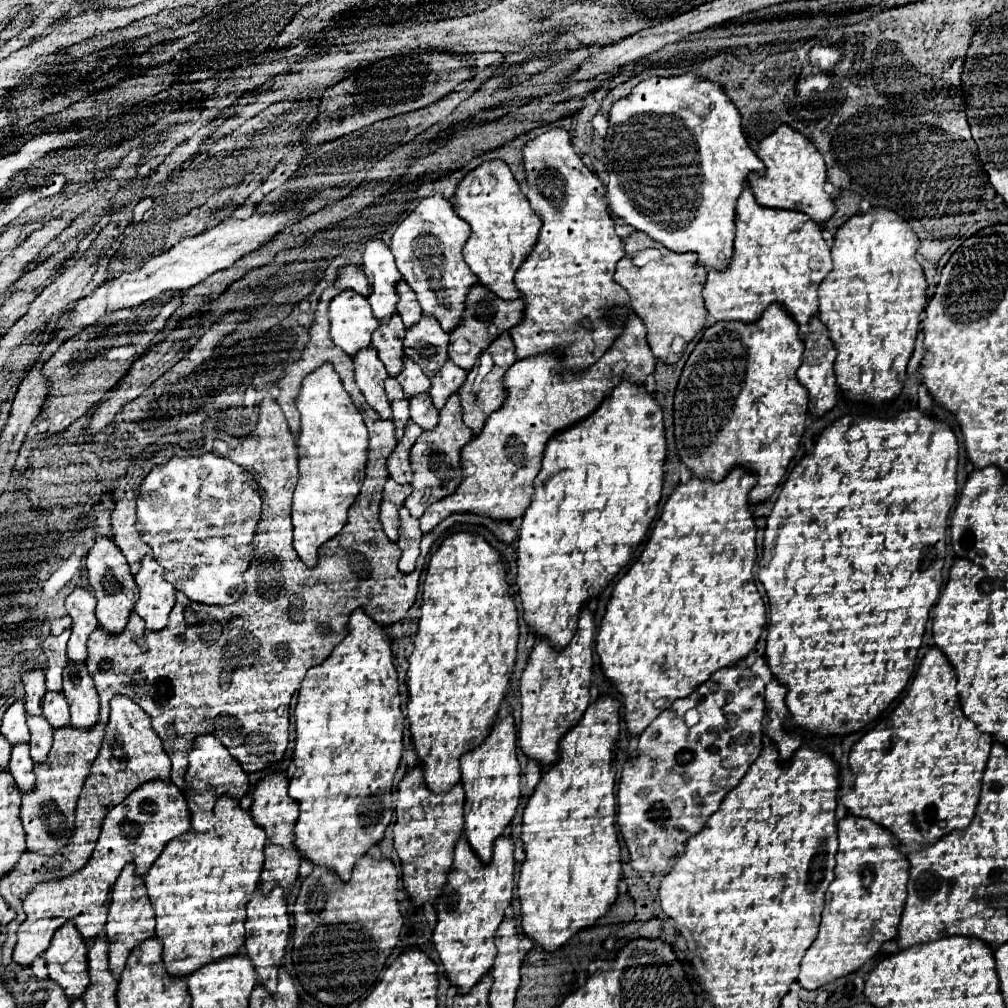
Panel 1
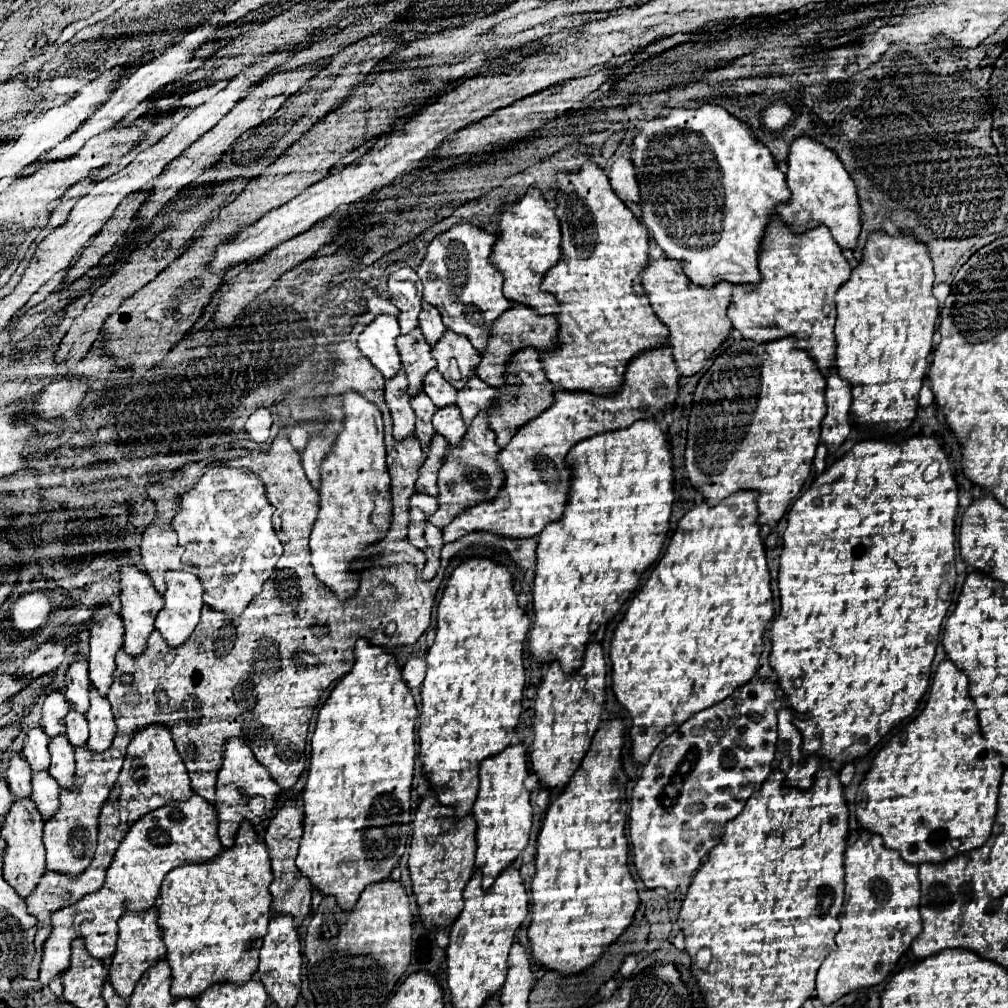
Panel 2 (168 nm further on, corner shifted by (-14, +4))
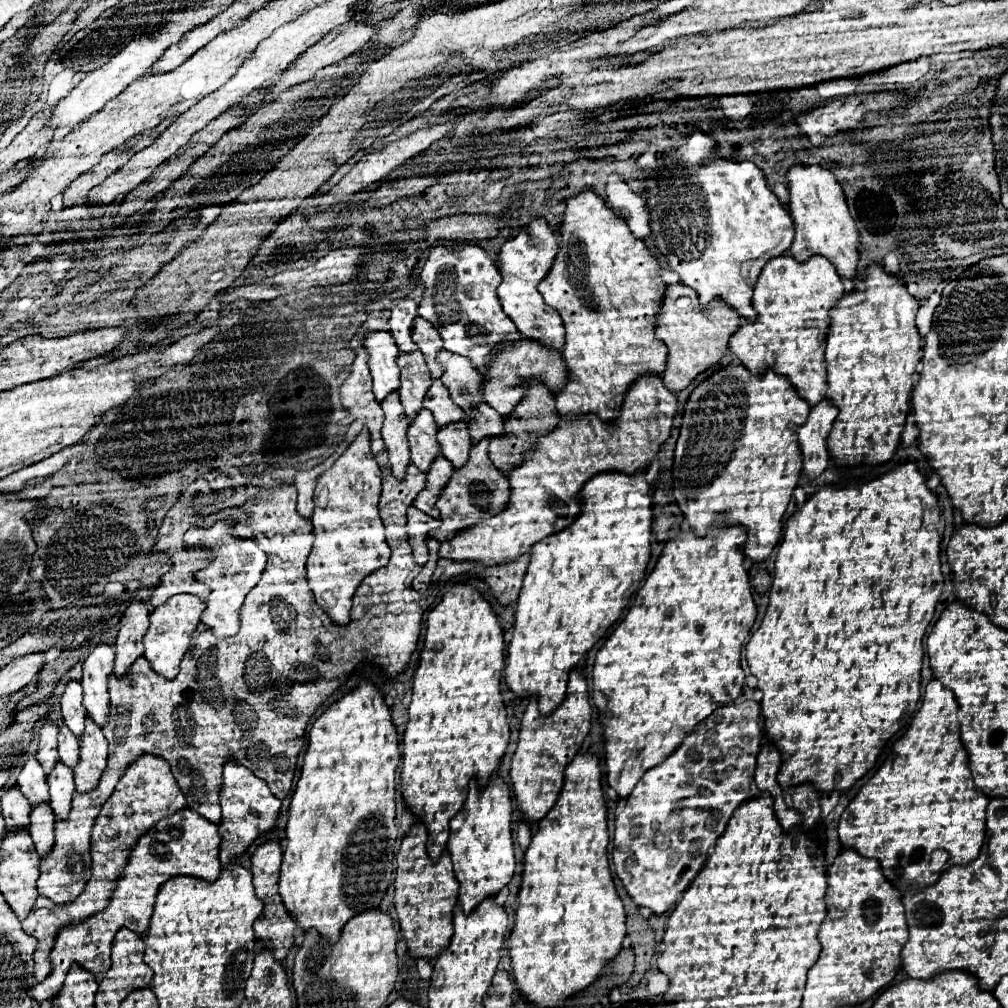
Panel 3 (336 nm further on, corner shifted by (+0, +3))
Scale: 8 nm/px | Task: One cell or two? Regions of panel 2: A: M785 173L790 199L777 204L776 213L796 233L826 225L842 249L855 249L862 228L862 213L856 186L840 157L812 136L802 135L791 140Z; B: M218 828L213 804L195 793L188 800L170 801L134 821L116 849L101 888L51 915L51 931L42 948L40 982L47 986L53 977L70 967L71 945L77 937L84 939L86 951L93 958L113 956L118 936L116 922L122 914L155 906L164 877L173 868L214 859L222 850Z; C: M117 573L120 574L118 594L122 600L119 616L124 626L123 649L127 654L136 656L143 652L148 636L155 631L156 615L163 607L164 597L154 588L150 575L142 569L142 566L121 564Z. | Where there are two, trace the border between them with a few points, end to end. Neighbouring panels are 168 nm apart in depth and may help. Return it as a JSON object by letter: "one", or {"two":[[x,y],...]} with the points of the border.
{"A":"one","B":"one","C":"one"}

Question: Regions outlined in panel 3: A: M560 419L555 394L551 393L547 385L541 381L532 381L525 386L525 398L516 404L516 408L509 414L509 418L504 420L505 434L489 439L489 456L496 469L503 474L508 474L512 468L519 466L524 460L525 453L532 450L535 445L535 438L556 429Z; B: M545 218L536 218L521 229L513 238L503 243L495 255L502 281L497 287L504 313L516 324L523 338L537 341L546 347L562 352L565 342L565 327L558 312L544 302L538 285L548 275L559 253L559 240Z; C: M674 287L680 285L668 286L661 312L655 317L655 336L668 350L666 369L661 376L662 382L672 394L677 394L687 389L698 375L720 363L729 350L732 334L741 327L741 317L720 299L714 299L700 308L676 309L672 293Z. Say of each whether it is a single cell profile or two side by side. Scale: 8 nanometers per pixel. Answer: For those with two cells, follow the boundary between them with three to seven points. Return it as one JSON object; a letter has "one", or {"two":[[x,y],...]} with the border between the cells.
{"A":"one","B":"one","C":"one"}

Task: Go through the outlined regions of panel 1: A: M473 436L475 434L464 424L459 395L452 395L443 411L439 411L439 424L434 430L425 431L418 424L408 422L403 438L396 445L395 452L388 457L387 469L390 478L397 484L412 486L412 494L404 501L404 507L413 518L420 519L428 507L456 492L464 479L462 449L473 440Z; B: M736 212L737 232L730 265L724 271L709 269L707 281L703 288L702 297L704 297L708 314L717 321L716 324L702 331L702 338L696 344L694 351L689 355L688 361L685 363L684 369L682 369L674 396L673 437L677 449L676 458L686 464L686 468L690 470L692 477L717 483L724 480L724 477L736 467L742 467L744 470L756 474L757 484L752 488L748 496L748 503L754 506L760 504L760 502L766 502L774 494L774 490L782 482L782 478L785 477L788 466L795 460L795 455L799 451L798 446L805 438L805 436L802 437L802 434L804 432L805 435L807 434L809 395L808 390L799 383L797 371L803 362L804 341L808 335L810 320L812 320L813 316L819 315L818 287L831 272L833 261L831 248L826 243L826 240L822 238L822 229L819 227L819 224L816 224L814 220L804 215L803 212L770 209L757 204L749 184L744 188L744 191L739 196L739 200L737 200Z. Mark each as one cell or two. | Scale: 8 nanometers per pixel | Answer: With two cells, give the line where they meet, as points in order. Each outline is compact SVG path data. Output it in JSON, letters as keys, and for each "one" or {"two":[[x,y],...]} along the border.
{"A":{"two":[[425,431],[417,438],[409,450],[409,464],[412,471],[411,484]]},"B":{"two":[[716,321],[751,323],[771,304],[778,304],[793,319],[803,341]]}}

